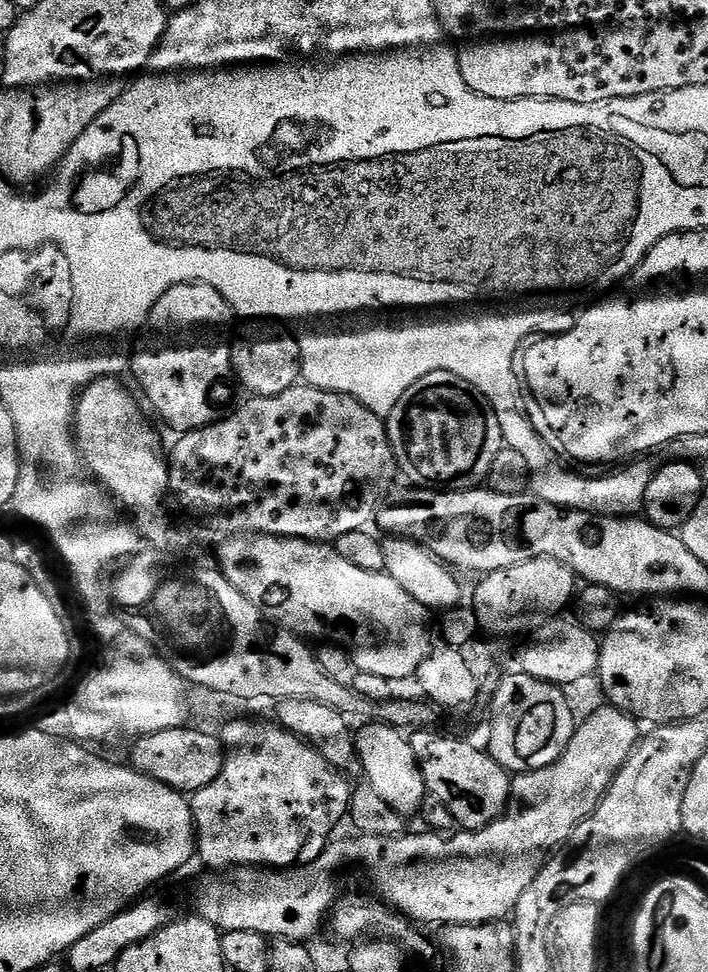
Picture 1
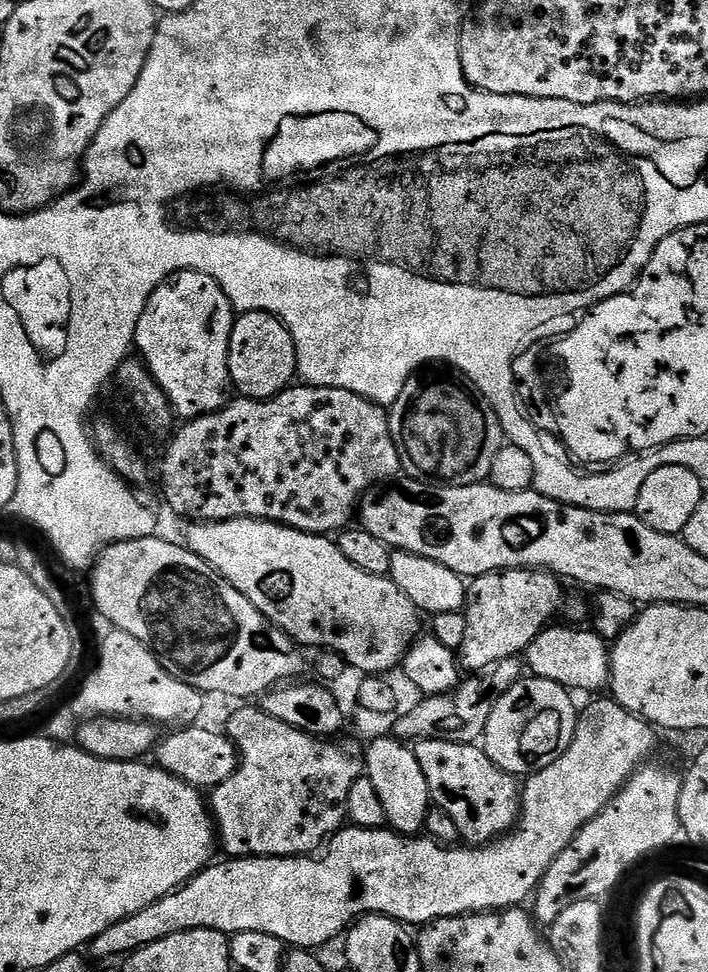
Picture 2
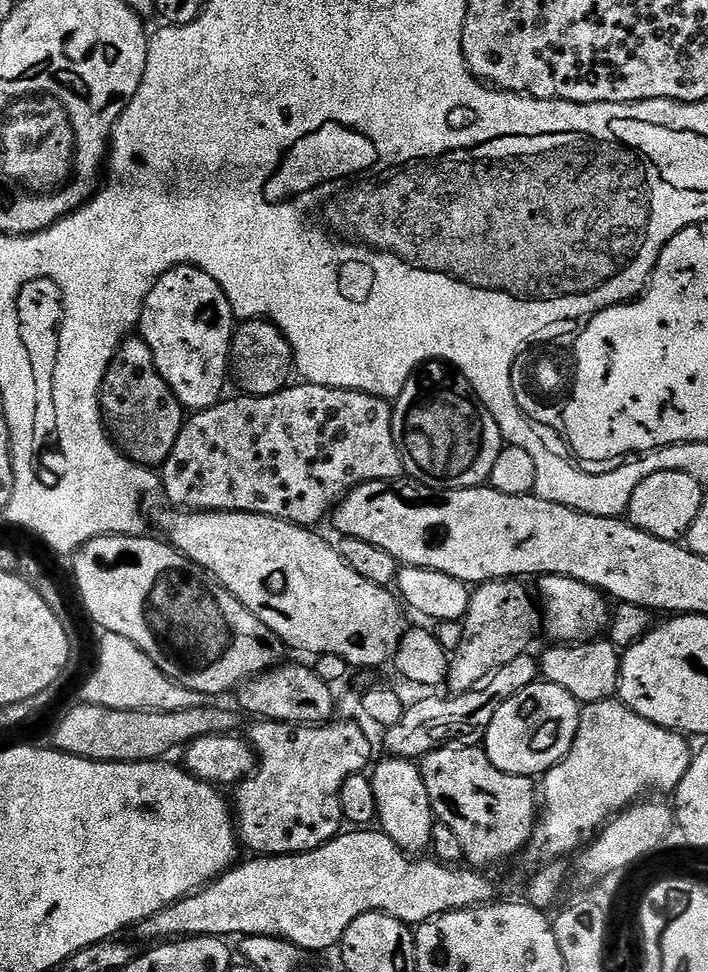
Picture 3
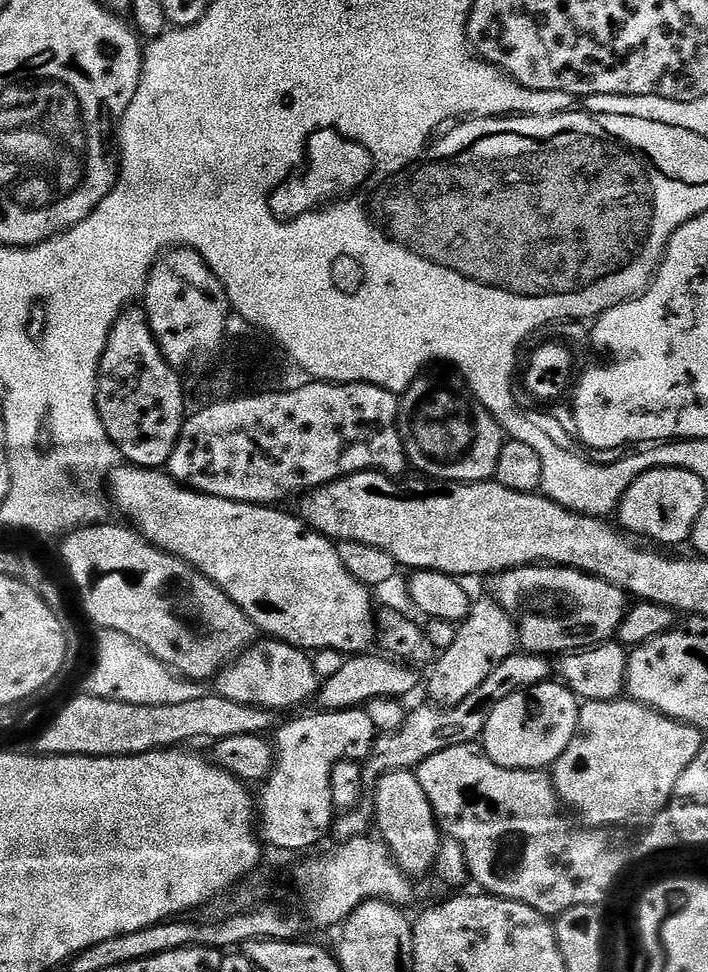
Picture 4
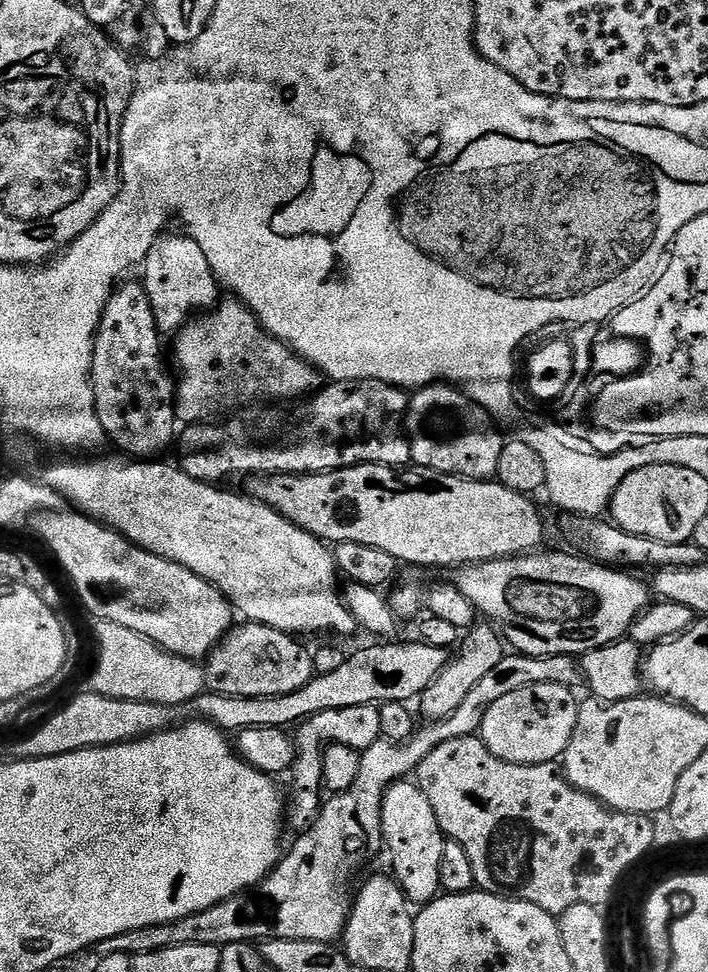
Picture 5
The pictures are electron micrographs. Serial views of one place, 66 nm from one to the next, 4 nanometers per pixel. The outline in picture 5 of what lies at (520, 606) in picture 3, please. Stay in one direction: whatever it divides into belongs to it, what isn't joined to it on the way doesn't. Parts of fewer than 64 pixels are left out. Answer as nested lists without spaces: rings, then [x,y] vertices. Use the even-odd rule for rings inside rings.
[[[492,626],[480,627],[473,627],[459,641],[458,651],[455,653],[457,656],[453,655],[449,659],[447,666],[438,674],[438,678],[434,678],[434,682],[430,682],[427,690],[418,697],[421,712],[419,715],[421,717],[424,715],[425,721],[433,722],[450,718],[450,714],[454,714],[454,710],[462,706],[466,694],[470,694],[470,690],[474,690],[474,686],[478,686],[478,682],[482,682],[482,678],[486,678],[486,674],[490,674],[490,670],[494,670],[498,662],[502,662],[502,658],[506,655],[506,644],[499,631]]]

